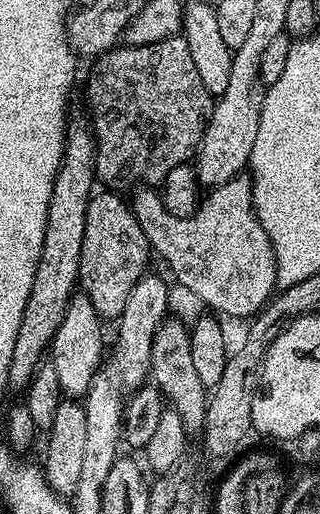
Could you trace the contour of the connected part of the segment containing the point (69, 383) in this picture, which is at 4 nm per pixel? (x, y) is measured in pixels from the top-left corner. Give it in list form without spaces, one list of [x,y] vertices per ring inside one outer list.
[[[83,292],[73,293],[66,308],[66,316],[62,316],[62,324],[58,324],[58,332],[54,332],[54,340],[50,347],[50,361],[54,364],[54,372],[58,372],[60,393],[65,399],[80,400],[88,393],[92,381],[101,373],[100,357],[104,354],[104,330],[102,319]]]

